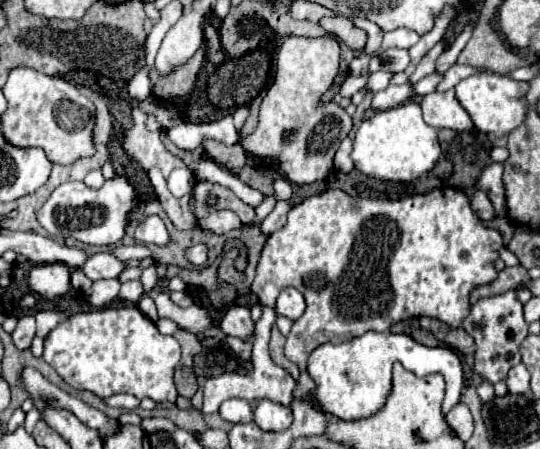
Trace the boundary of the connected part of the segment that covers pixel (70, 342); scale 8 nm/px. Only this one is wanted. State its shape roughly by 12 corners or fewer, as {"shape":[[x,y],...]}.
{"shape":[[137,306],[57,324],[43,360],[77,390],[175,402],[179,342]]}

